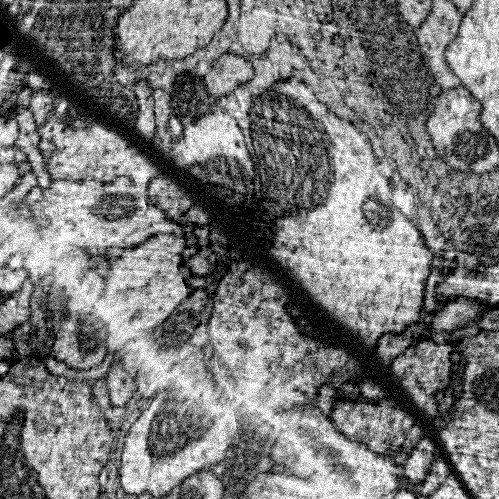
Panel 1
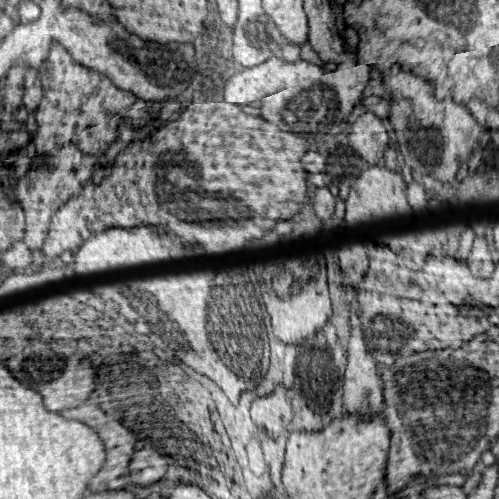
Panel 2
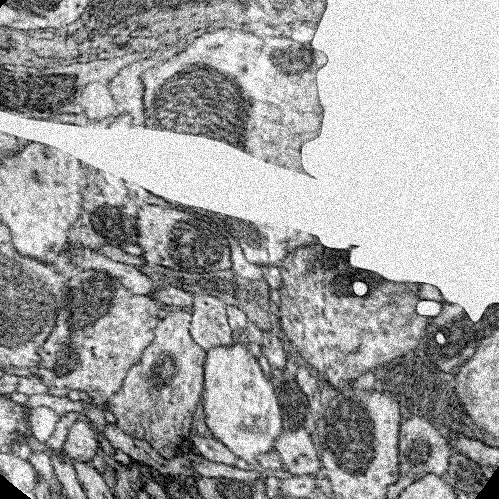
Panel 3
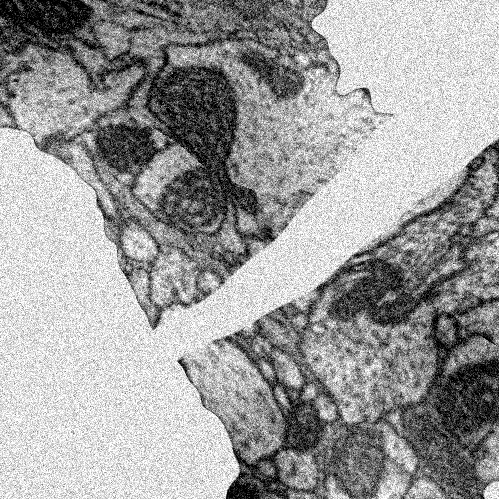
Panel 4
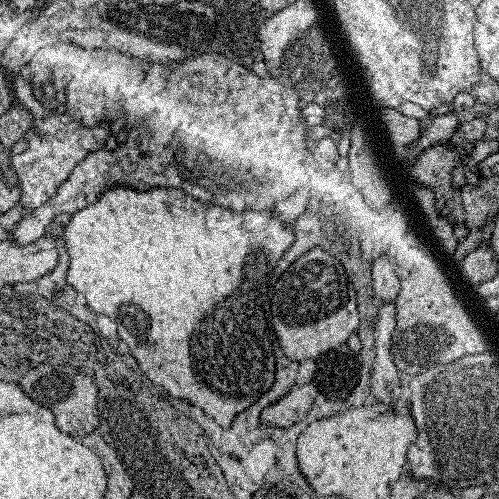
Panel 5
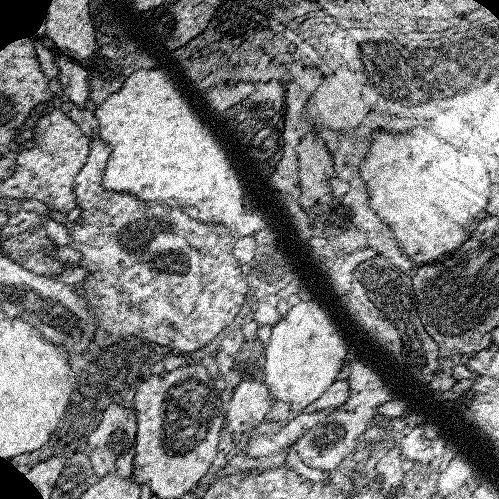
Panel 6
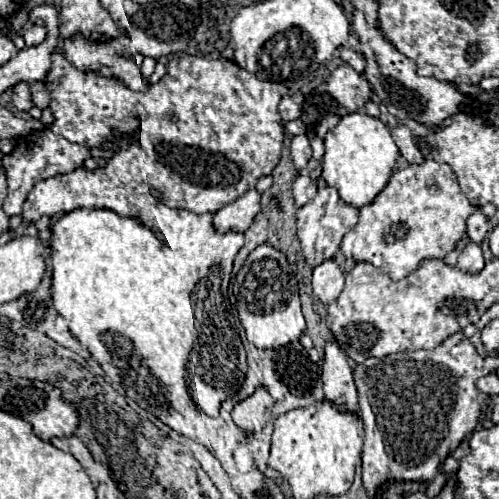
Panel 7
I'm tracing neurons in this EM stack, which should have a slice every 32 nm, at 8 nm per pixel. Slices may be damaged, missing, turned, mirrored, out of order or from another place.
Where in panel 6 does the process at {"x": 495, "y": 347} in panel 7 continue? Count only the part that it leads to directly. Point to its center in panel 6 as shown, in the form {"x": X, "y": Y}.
{"x": 443, "y": 382}

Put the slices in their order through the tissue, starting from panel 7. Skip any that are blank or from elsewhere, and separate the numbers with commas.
7, 2, 4, 5, 3, 1, 6

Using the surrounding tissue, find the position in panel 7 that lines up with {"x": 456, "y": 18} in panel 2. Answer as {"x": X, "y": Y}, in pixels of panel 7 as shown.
{"x": 468, "y": 12}

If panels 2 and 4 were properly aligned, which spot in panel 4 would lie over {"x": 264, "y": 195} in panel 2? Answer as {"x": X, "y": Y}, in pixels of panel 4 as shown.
{"x": 330, "y": 338}

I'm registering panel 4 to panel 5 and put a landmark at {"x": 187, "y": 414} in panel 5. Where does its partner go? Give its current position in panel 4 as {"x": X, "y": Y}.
{"x": 209, "y": 36}

